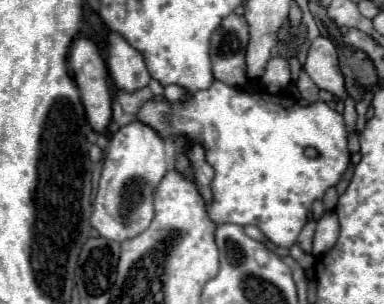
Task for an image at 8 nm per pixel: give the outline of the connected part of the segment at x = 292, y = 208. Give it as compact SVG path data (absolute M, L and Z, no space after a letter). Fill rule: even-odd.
M215 80L207 90L199 90L185 98L179 108L177 104L169 104L165 96L153 96L137 110L135 118L145 126L151 126L161 138L175 140L175 170L187 180L193 180L191 162L185 154L189 144L201 144L205 148L205 160L215 168L215 178L211 182L213 200L207 204L207 214L215 224L253 224L261 228L261 232L275 246L283 248L295 244L301 228L307 222L311 204L323 198L325 190L339 182L349 162L347 128L343 116L331 110L325 102L299 106L297 100L289 96L289 104L285 108L285 96L281 94L269 94L265 90L253 94L239 88L231 88L219 80ZM307 148L315 148L319 152L319 158L307 158Z

